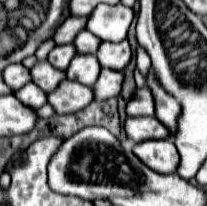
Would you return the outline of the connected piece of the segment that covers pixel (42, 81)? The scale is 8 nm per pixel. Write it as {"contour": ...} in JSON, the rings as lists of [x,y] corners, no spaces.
{"contour":[[[37,61],[29,71],[31,71],[31,81],[35,81],[35,85],[45,93],[53,91],[59,85],[59,81],[65,79],[65,73],[51,67],[47,61]]]}

